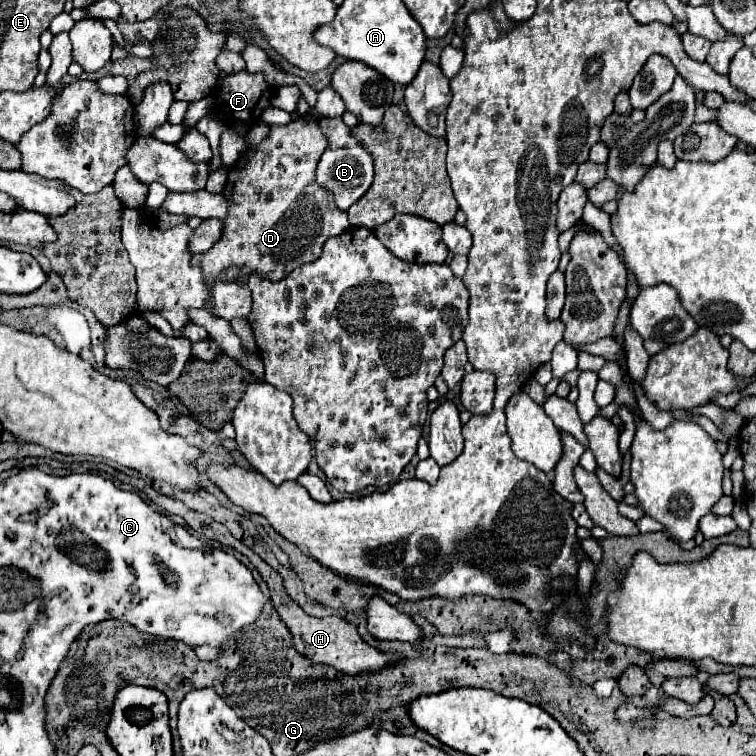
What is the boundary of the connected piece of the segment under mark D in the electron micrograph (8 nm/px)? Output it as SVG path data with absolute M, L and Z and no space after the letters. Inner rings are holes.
M302 115L288 125L270 125L268 137L254 147L248 147L242 155L252 157L240 157L230 169L228 169L228 183L224 189L224 197L228 199L228 223L224 229L222 239L204 255L198 255L192 259L194 265L202 265L204 277L212 277L214 285L210 289L210 305L214 307L216 317L222 317L226 321L232 321L236 317L246 319L252 309L252 297L240 283L224 283L218 281L218 273L230 265L242 267L242 273L262 273L268 279L284 279L290 275L296 267L304 263L312 263L322 255L322 247L326 239L342 235L350 229L348 213L340 211L334 203L334 195L326 189L322 189L316 183L316 167L326 151L328 137L320 131L318 119L310 115Z

